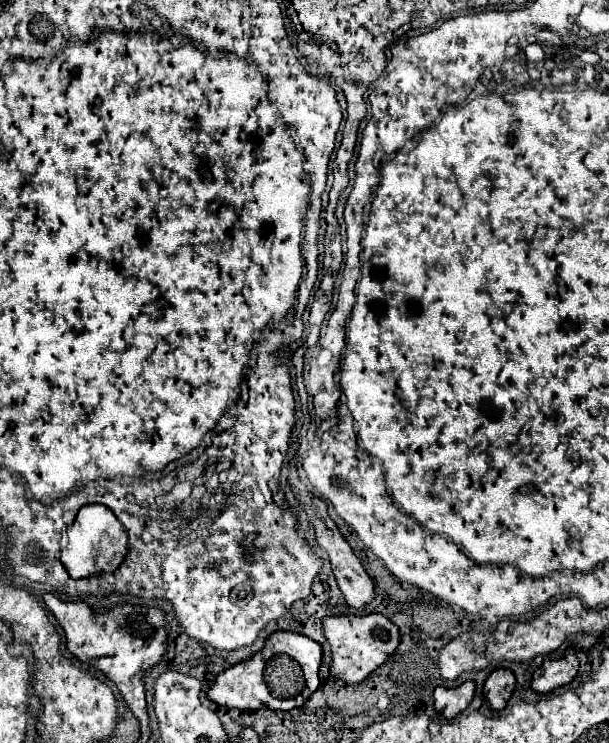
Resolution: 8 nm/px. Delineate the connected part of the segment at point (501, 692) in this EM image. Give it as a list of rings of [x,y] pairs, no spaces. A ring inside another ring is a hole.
[[[495,670],[491,672],[491,676],[487,678],[485,686],[483,686],[483,698],[489,704],[489,710],[493,712],[501,712],[515,688],[515,676],[509,670]]]

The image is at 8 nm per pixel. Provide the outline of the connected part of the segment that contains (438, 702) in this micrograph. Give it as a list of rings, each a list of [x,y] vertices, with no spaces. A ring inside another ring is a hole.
[[[465,682],[459,688],[451,688],[451,690],[449,688],[435,688],[435,692],[433,692],[435,712],[445,716],[447,720],[453,720],[471,704],[473,692],[475,692],[473,682]]]

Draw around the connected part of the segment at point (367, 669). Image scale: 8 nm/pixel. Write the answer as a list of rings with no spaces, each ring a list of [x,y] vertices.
[[[383,614],[329,616],[323,620],[323,630],[333,654],[331,676],[343,680],[345,684],[361,684],[373,670],[387,662],[387,658],[397,650],[401,642],[399,628]]]

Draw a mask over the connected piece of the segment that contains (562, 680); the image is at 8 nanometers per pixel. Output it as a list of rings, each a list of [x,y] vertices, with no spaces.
[[[567,650],[567,654],[559,660],[545,660],[535,672],[531,680],[531,688],[537,694],[553,692],[555,688],[561,688],[569,684],[577,674],[579,662],[573,654],[573,650]]]

